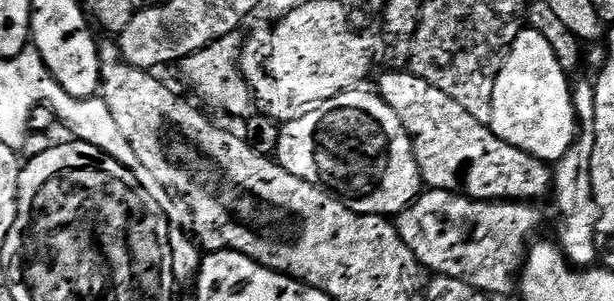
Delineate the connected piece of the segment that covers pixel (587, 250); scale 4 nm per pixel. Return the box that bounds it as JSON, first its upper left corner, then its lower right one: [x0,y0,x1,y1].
[552,79,598,269]

